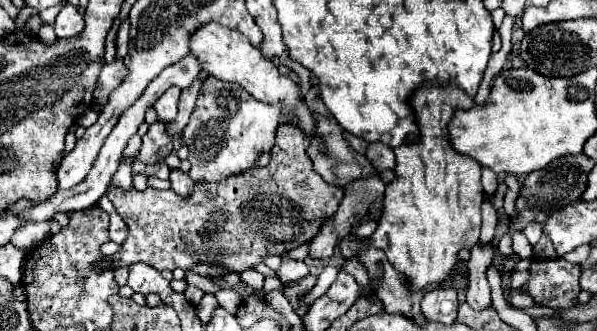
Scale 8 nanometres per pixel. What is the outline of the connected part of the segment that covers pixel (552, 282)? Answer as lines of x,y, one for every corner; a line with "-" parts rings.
543,259
533,261
529,273
523,291
531,295
533,301
554,309
570,309
571,305
577,305
577,295
581,291
579,265
565,259

